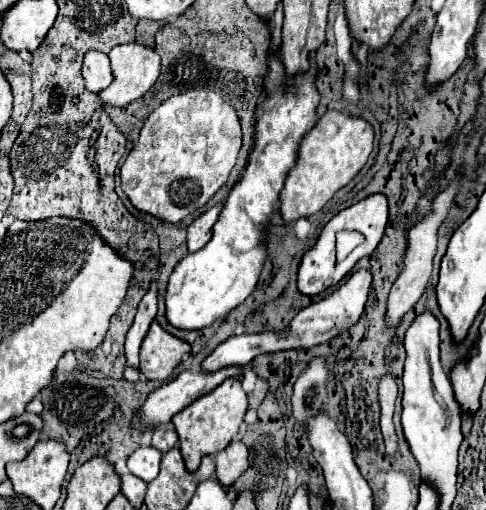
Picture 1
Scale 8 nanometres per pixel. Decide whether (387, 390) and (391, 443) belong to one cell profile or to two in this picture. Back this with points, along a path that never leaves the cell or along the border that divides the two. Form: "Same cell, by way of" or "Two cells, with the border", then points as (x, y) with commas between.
Same cell, by way of (388, 417)

